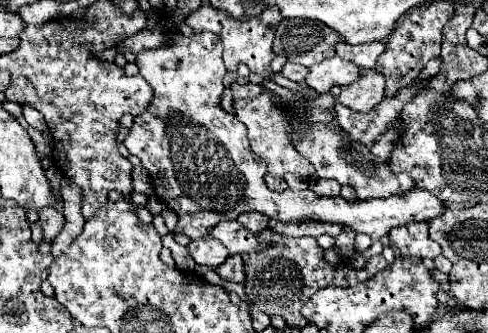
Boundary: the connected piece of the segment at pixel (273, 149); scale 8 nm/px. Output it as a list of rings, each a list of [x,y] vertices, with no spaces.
[[[263,91],[255,99],[239,99],[239,101],[233,103],[233,107],[235,107],[235,117],[241,123],[245,123],[245,127],[247,127],[247,139],[249,139],[253,153],[259,155],[267,163],[269,173],[281,177],[285,171],[291,171],[291,173],[307,179],[307,181],[311,181],[315,177],[313,165],[293,149],[293,145],[289,141],[289,133],[291,133],[289,123],[281,115],[281,111],[273,105],[271,91]]]

